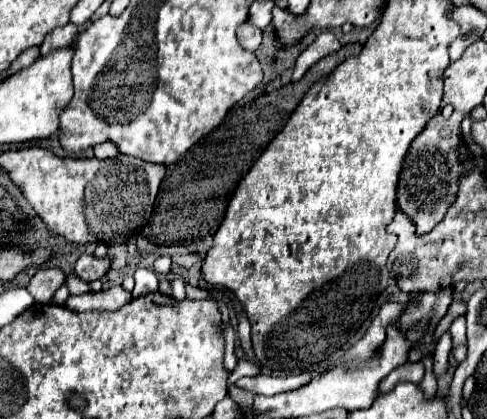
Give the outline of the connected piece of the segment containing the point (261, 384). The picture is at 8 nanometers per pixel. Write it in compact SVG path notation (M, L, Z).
M323 367L319 371L305 373L305 375L267 376L259 374L255 377L243 377L235 385L241 387L241 389L245 389L245 391L259 393L259 395L277 395L277 393L283 393L287 389L297 389L297 387L305 385L313 375L323 373L323 371L327 371L327 369Z

